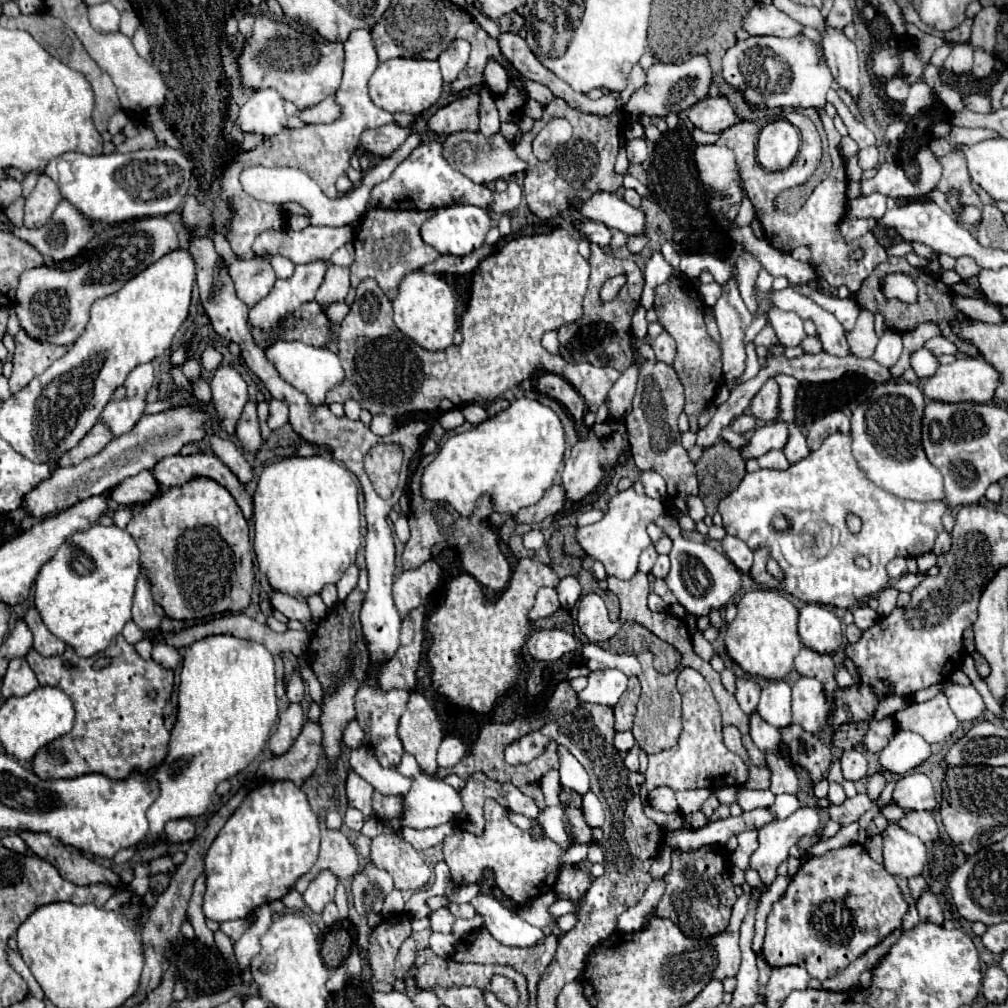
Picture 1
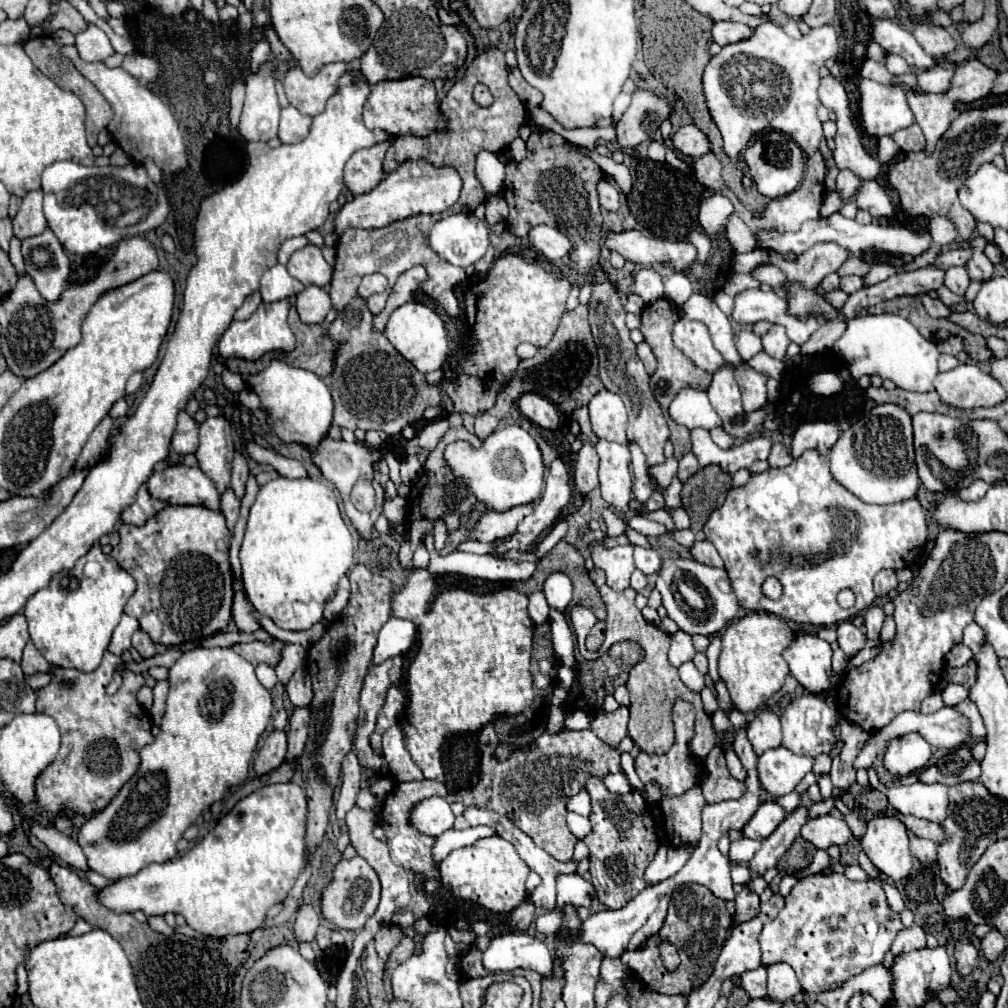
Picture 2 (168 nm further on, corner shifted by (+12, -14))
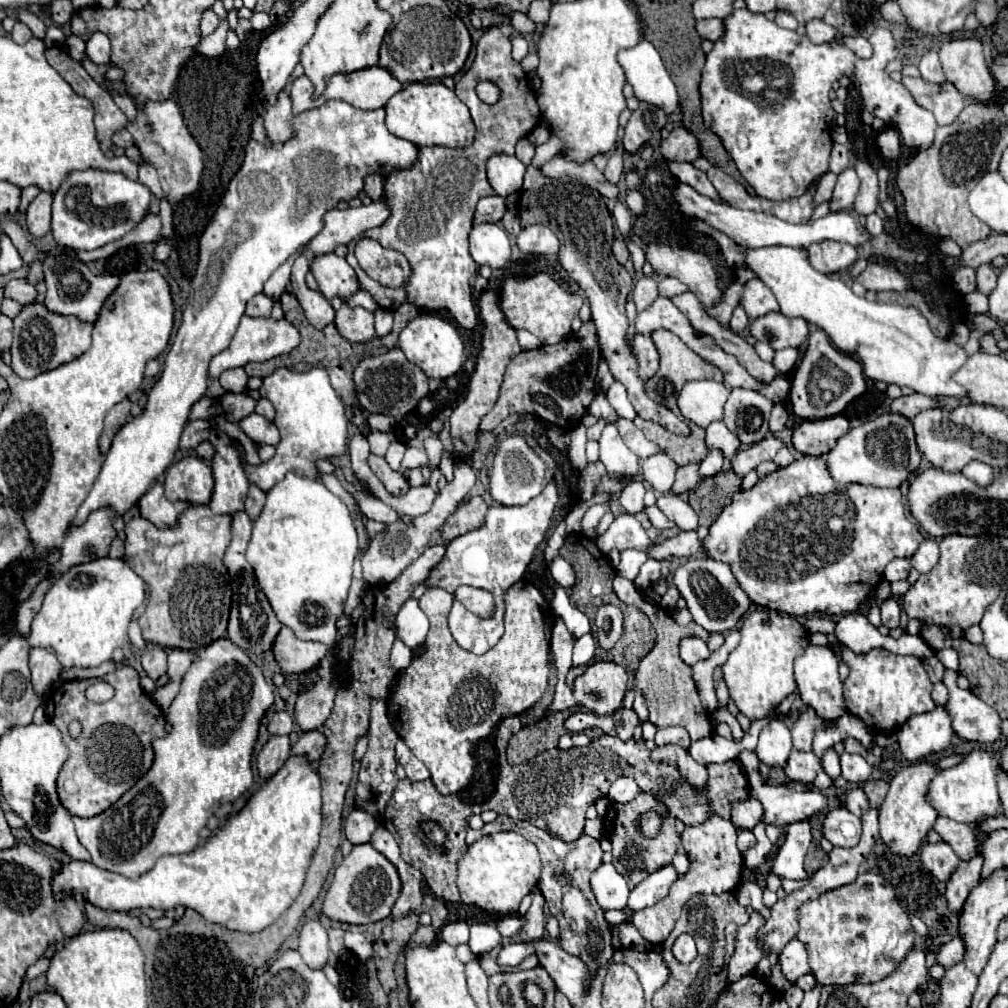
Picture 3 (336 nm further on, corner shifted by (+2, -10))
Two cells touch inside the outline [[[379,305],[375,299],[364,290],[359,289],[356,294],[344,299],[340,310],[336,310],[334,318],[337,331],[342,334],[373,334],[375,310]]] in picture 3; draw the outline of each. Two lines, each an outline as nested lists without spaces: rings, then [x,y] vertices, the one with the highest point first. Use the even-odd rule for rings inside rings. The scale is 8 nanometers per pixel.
[[[361,289],[356,294],[348,296],[348,299],[344,299],[344,304],[350,306],[350,308],[365,307],[366,309],[372,310],[372,312],[380,308],[376,304],[375,299]]]
[[[343,304],[334,318],[337,331],[342,334],[373,334],[375,314],[365,307],[350,308]]]

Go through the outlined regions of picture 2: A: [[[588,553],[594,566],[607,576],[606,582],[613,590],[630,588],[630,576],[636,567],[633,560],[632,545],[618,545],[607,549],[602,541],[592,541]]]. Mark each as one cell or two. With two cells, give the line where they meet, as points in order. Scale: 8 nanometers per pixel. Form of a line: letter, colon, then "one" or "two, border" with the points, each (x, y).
A: one

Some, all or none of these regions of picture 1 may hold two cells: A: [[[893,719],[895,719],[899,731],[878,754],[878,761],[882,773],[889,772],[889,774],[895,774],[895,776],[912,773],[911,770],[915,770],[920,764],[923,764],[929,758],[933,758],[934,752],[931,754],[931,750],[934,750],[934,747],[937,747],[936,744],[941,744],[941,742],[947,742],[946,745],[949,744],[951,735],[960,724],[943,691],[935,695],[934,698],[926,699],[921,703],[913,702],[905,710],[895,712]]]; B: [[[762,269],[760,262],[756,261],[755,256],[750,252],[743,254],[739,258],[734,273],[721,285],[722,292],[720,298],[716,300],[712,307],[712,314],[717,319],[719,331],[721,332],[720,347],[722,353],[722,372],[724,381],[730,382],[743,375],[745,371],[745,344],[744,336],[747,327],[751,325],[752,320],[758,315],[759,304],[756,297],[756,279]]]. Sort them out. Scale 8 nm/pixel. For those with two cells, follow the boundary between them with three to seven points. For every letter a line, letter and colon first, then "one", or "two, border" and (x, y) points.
A: two, border (899, 730), (908, 729), (914, 731), (933, 747)
B: two, border (734, 273), (740, 297), (746, 307), (755, 315)

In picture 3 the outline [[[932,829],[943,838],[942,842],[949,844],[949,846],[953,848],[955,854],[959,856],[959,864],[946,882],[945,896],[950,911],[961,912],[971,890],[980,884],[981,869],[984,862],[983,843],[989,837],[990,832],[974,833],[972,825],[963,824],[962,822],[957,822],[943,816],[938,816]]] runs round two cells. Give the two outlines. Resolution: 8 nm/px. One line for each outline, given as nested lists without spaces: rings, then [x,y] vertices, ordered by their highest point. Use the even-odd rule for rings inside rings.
[[[938,816],[932,829],[943,838],[942,842],[953,848],[960,860],[970,860],[976,855],[980,842],[972,825]]]
[[[976,832],[980,845],[970,860],[960,860],[957,868],[946,882],[946,903],[950,911],[961,912],[971,890],[980,884],[983,866],[983,843],[990,832]]]

